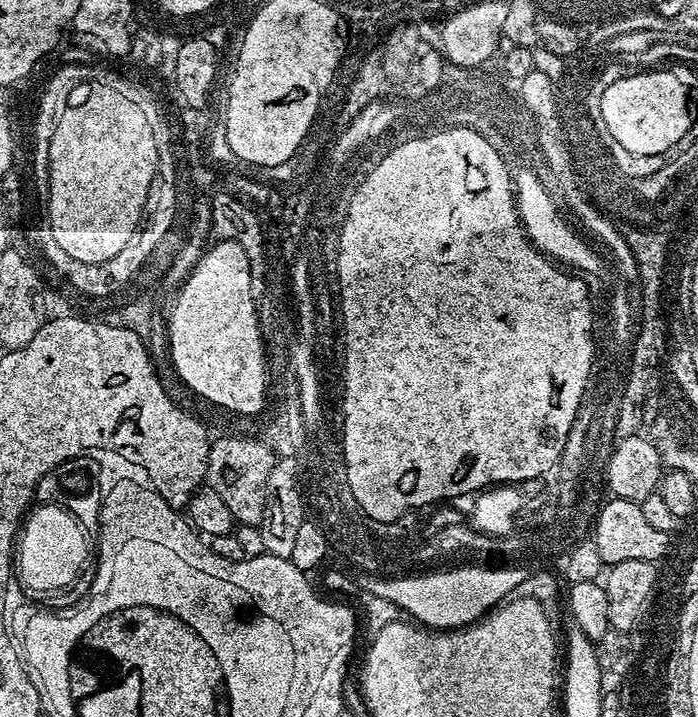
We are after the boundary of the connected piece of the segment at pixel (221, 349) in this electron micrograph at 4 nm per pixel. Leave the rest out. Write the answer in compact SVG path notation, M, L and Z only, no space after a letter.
M217 240L211 246L213 248L209 247L203 253L175 293L176 305L168 320L167 347L178 375L203 399L227 402L228 408L237 408L242 415L254 416L262 410L260 400L265 390L265 355L257 303L251 297L250 262L246 258L246 250L236 241Z

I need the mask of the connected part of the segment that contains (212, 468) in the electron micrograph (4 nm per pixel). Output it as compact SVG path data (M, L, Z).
M241 434L236 441L224 441L216 446L215 452L208 452L206 484L226 502L226 507L237 525L249 524L259 528L266 514L270 470L275 466L278 457L263 439L251 438L251 435Z

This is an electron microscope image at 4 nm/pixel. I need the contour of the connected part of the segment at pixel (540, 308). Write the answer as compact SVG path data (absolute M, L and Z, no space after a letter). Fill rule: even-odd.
M461 128L459 132L447 132L447 135L437 136L433 141L421 141L408 144L400 148L395 155L390 156L381 164L380 168L373 172L371 180L360 189L360 195L356 196L355 204L352 204L351 216L348 217L347 228L344 230L343 253L341 253L341 271L337 275L339 284L338 311L342 321L342 337L344 341L344 376L343 376L343 448L345 456L346 472L351 473L352 486L356 496L364 504L368 512L380 519L392 519L396 513L404 511L409 505L423 503L424 500L436 500L436 496L452 496L452 492L472 492L476 484L484 484L484 480L508 479L508 477L533 476L541 469L548 469L552 460L556 459L556 453L564 442L568 423L572 418L573 409L576 408L577 396L580 396L581 384L584 384L585 373L588 371L589 357L589 305L593 300L588 295L588 288L579 280L579 275L571 276L560 268L555 268L553 261L544 252L537 248L524 231L520 214L517 211L517 197L514 195L514 177L508 172L499 152L490 146L480 133L472 129Z

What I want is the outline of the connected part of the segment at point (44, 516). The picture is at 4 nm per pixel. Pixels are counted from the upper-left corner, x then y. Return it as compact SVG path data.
M40 504L27 515L20 531L16 568L26 587L36 592L60 590L70 585L88 556L87 533L76 519L56 504Z

